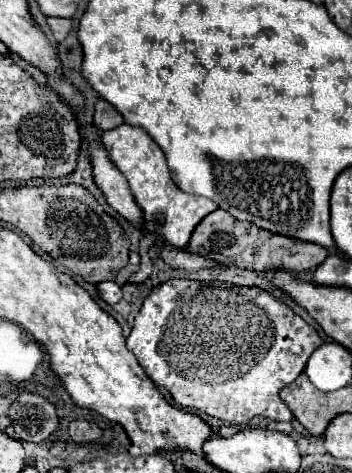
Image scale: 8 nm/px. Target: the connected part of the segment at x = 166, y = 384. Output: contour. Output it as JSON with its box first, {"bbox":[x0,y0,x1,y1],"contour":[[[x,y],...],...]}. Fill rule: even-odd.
{"bbox":[126,279,322,427],"contour":[[[168,279],[146,297],[126,345],[146,375],[162,385],[180,407],[240,427],[256,415],[292,421],[278,393],[304,371],[308,357],[322,345],[322,337],[284,301],[260,287]],[[180,349],[194,351],[196,357],[218,349],[218,355],[210,357],[212,363],[168,363],[170,355]]]}

